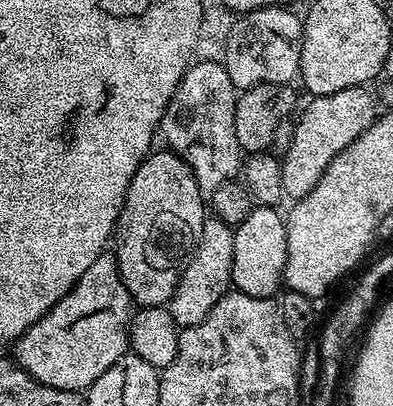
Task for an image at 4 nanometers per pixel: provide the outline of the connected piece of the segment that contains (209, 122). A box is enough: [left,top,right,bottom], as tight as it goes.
[159,59,242,190]

